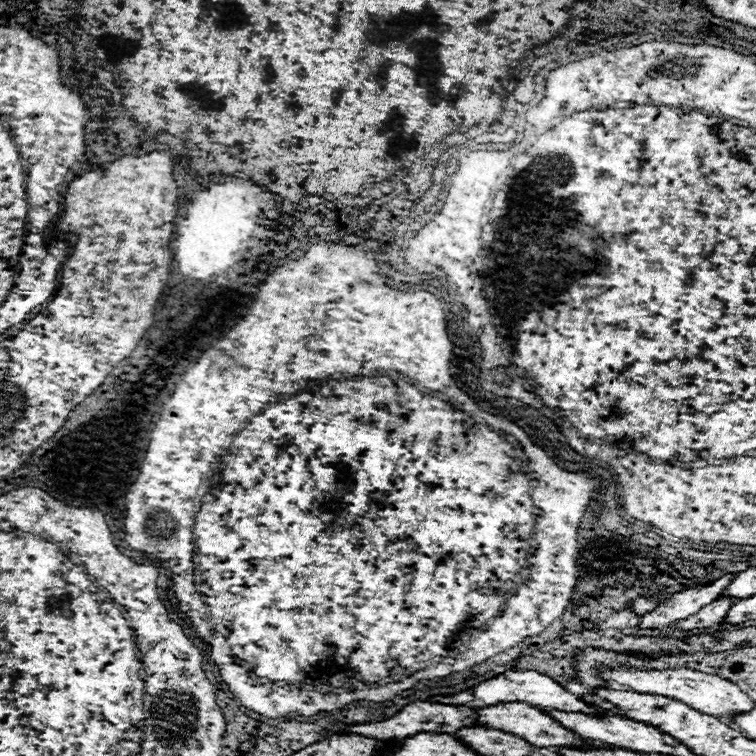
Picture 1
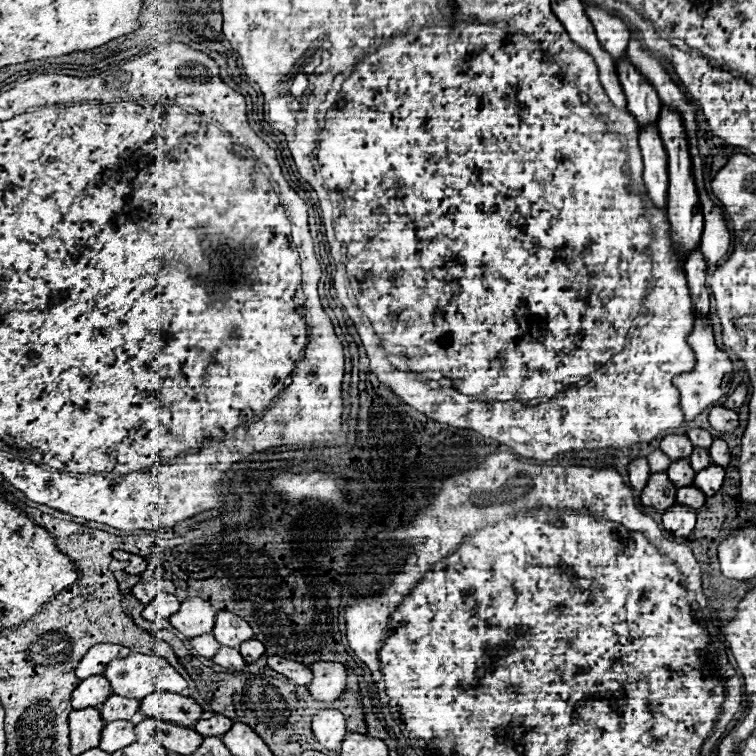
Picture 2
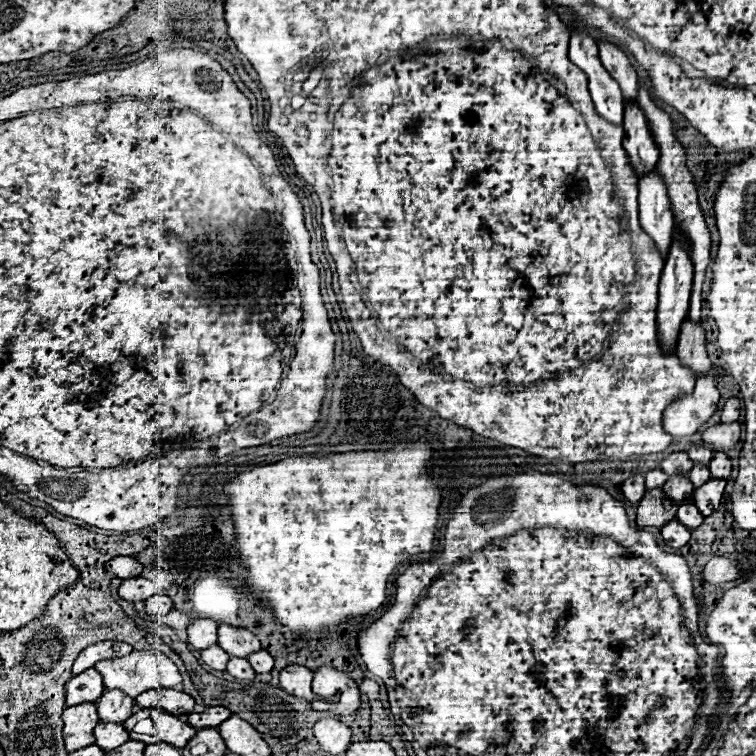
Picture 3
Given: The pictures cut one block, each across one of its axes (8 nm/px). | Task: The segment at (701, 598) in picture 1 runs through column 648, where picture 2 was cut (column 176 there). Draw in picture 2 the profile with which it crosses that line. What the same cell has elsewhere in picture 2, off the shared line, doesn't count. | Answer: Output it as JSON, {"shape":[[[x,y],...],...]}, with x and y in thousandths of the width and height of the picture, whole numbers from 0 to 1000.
{"shape":[[[243,791],[238,796],[238,807],[225,815],[225,825],[238,833],[246,844],[265,841],[280,836],[286,807],[278,796],[267,791]]]}

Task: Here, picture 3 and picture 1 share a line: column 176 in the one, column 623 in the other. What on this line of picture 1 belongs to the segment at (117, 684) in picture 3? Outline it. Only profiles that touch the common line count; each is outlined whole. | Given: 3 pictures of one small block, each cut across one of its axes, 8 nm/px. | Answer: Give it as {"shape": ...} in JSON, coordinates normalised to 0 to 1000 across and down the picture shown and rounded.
{"shape":[[[817,884],[817,886],[799,886],[796,889],[799,899],[812,899],[817,905],[833,907],[839,915],[849,915],[849,918],[870,918],[870,921],[884,921],[889,926],[905,929],[907,934],[947,947],[947,950],[958,950],[958,952],[971,952],[976,944],[992,942],[997,937],[997,929],[968,902],[952,897],[952,894],[942,894],[942,892],[931,892],[923,886],[913,886],[913,884],[897,884],[897,886],[878,886],[878,889],[854,889],[854,886],[828,886],[828,884]]]}

